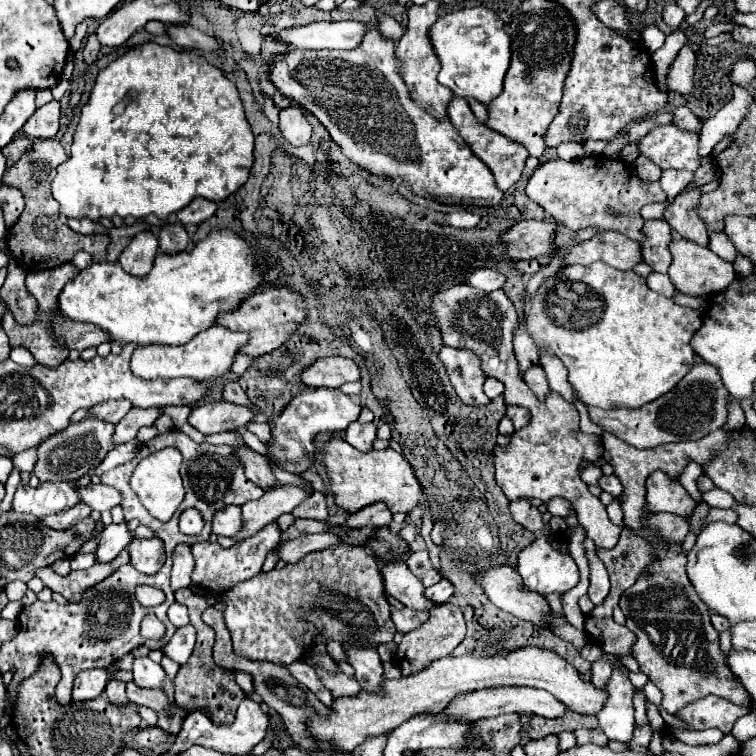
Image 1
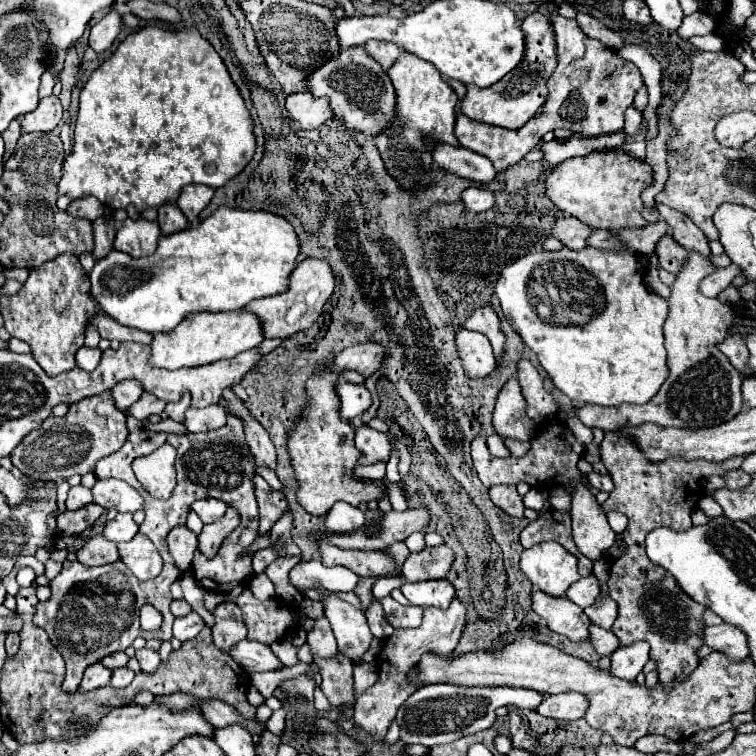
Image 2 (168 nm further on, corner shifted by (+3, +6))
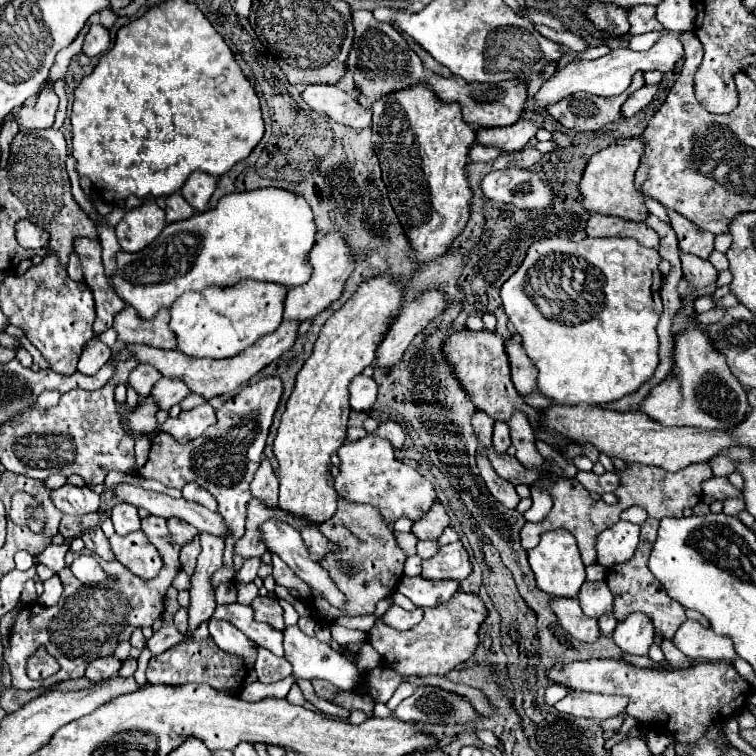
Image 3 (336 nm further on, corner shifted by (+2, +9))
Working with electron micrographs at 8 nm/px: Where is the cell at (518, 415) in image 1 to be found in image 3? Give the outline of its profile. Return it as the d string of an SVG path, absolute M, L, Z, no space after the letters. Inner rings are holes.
M494 421L492 443L494 443L494 449L498 453L506 453L506 449L510 447L512 439L510 439L510 429L508 429L508 423L506 421Z

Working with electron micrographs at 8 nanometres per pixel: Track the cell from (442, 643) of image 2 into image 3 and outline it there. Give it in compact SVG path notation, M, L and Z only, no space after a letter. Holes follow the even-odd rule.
M456 591L448 603L424 609L424 619L408 631L376 621L376 625L368 631L368 643L382 655L384 661L392 661L390 669L402 677L444 675L472 657L478 645L478 627L484 619L484 603L476 595Z

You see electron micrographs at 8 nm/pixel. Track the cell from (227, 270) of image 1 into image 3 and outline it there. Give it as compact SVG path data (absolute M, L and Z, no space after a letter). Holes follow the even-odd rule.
M254 189L244 193L230 193L218 201L216 209L196 213L190 219L166 225L164 231L144 251L118 251L116 273L114 279L110 279L110 285L126 305L136 309L142 319L152 319L160 309L170 309L174 301L186 291L202 291L206 287L234 287L238 285L238 281L246 279L298 287L312 275L308 253L314 241L314 215L302 197L284 189Z

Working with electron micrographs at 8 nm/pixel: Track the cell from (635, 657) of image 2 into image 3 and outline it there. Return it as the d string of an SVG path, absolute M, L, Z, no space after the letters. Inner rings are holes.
M632 613L626 621L618 623L612 639L624 653L648 655L648 649L654 643L652 621L644 613Z

